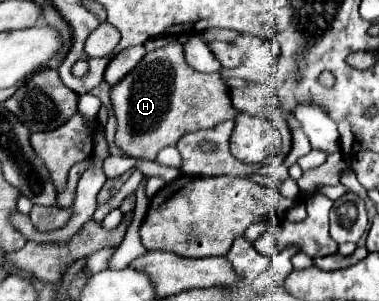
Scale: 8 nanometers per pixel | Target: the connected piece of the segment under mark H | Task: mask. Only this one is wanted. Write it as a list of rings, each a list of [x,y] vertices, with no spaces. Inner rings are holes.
[[[173,40],[165,48],[159,48],[155,52],[147,52],[147,56],[123,78],[119,84],[111,88],[111,102],[113,110],[117,116],[117,146],[133,158],[141,160],[155,160],[155,154],[165,148],[165,146],[175,146],[179,138],[187,132],[195,130],[207,130],[219,120],[235,118],[235,130],[233,130],[233,156],[241,160],[243,152],[243,142],[253,144],[253,152],[259,152],[259,146],[265,146],[263,154],[273,154],[267,152],[267,146],[273,146],[279,150],[281,136],[279,132],[271,126],[267,118],[251,118],[251,116],[241,116],[235,112],[231,106],[229,90],[221,78],[219,72],[213,74],[203,74],[193,70],[185,62],[183,54],[183,44]]]

